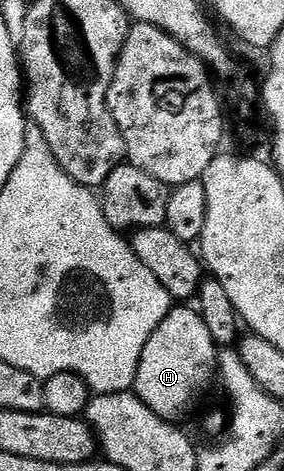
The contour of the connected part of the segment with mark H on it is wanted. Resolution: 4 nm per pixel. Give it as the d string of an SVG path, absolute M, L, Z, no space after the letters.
M187 304L176 305L157 324L157 332L149 336L149 344L141 352L133 393L159 418L179 420L175 418L189 413L195 401L210 388L211 381L216 381L216 353L209 324L205 324L198 309Z

